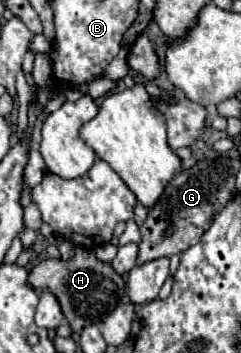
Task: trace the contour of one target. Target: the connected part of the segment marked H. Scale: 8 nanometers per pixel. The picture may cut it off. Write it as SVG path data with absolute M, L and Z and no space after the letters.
M80 246L76 248L70 260L46 258L38 262L28 276L28 282L36 290L48 288L58 298L62 312L66 320L70 322L74 334L80 334L82 328L90 324L100 324L128 294L128 284L124 276L118 274L110 262L98 260L98 256L92 250L86 250Z

